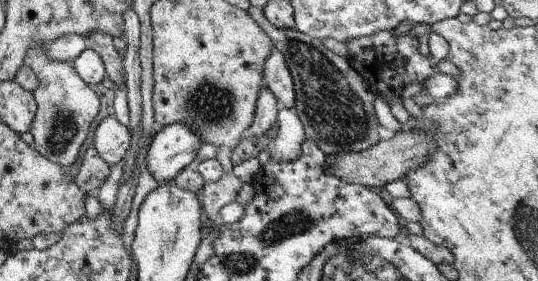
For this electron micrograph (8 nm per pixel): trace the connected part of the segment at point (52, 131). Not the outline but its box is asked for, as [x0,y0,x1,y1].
[24,45,99,169]

